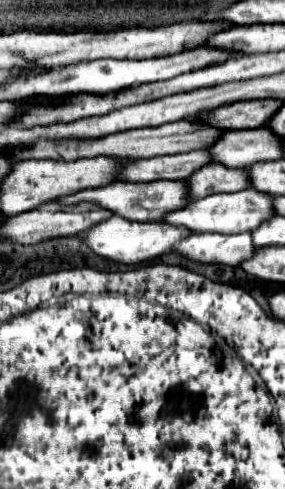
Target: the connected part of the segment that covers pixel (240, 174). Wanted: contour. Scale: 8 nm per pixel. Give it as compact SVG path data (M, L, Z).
M209 164L187 178L191 198L205 198L219 192L239 192L251 186L251 178L245 168L227 168L221 164Z

